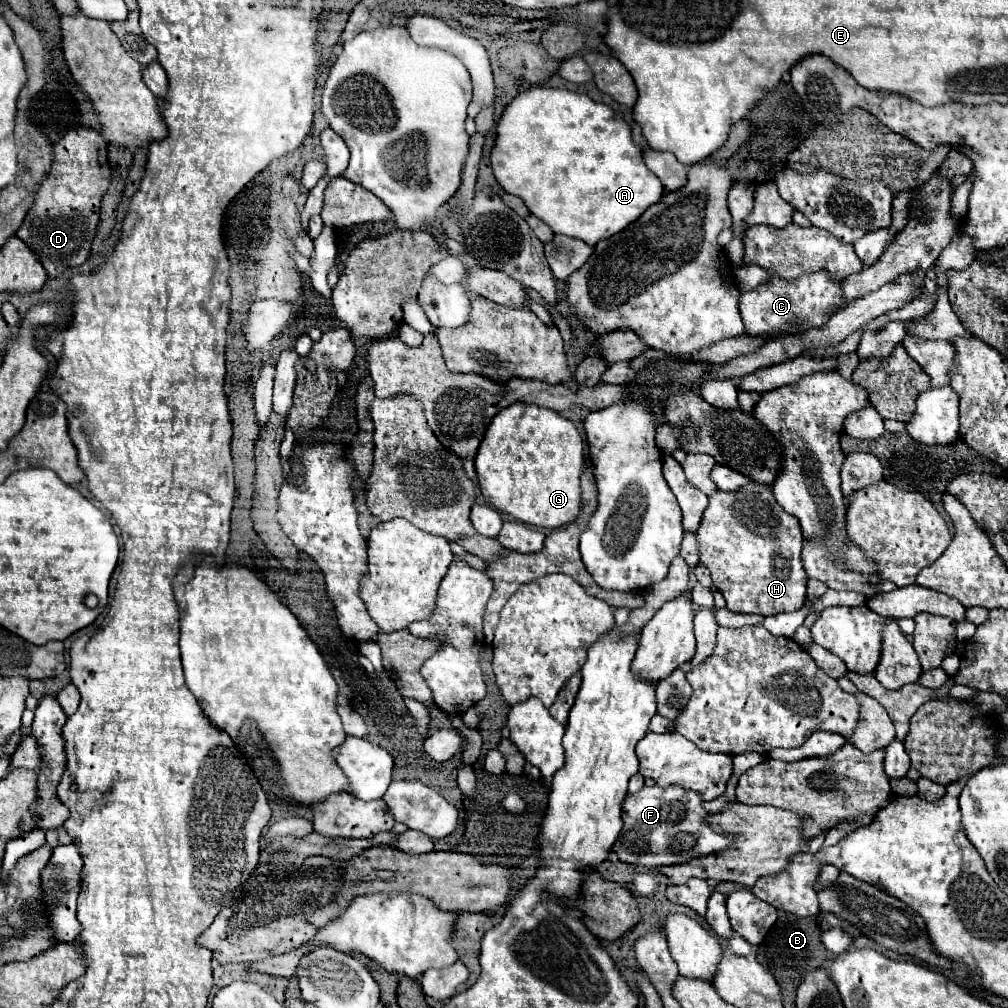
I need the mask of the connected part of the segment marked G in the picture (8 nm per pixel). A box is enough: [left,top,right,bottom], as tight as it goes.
[474,402,584,528]

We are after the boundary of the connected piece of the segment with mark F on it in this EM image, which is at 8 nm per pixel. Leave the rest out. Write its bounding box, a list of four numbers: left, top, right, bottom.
[612,784,736,870]

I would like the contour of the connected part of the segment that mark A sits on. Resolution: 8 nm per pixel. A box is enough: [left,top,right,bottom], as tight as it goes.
[492,86,664,246]

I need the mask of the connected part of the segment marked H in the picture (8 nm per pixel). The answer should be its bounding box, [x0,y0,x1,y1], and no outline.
[696,482,808,616]

